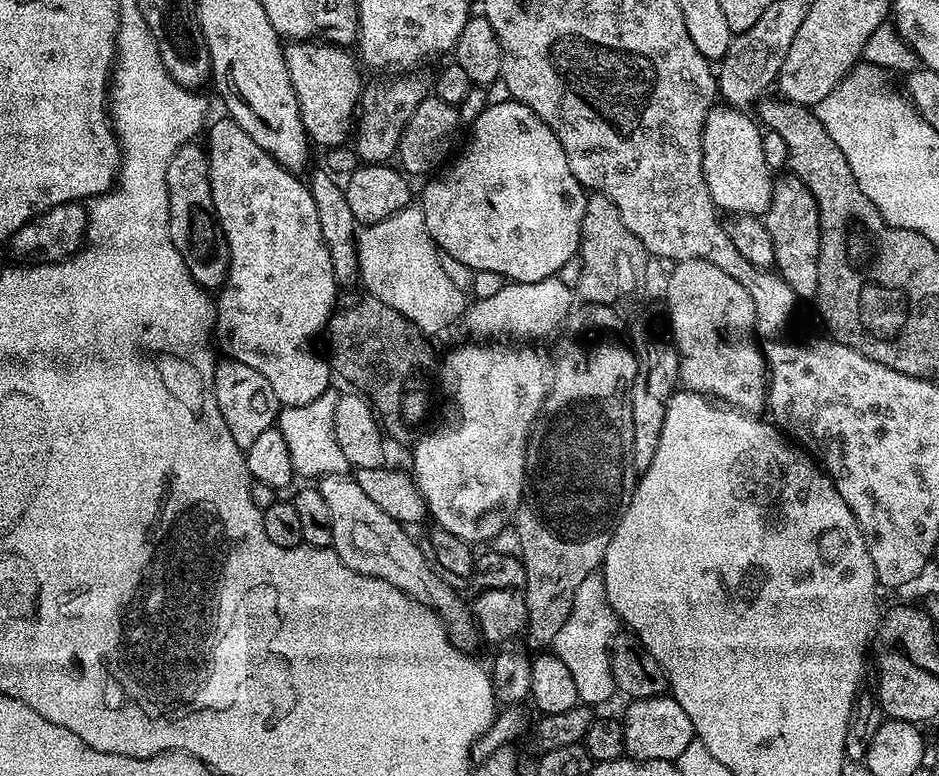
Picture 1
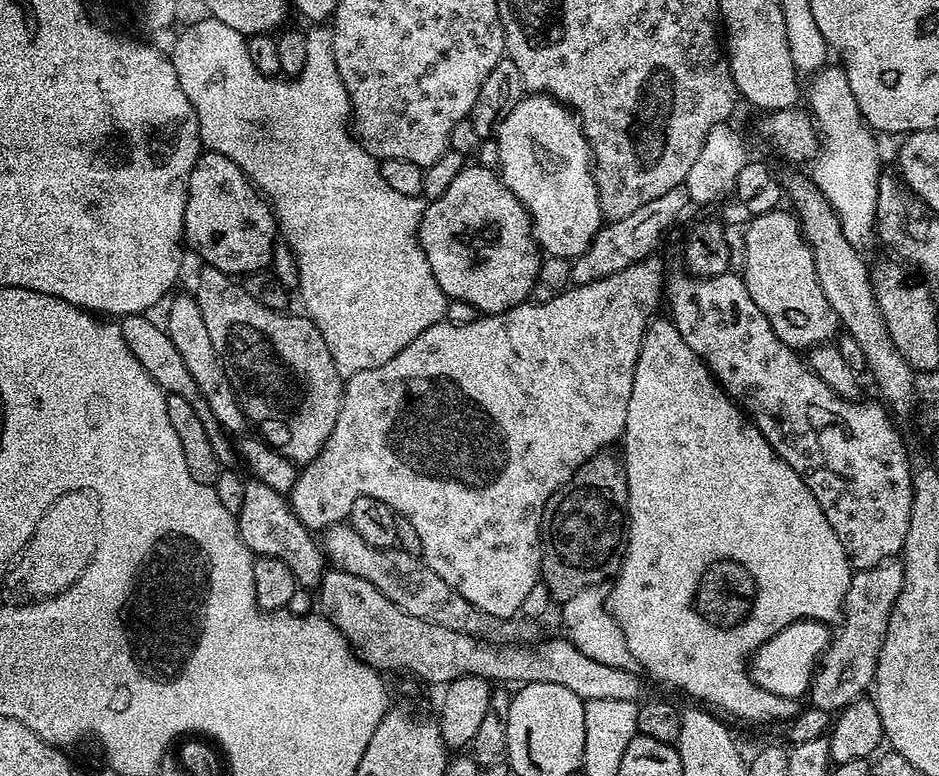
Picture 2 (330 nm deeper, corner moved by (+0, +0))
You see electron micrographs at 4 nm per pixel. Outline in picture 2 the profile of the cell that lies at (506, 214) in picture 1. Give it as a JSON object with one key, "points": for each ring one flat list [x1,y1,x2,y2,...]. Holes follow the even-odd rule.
{"points":[[466,166,446,194,425,207,420,245,449,301,468,302,480,314,505,312,525,303,538,283,542,249,532,235,532,219,493,169]]}

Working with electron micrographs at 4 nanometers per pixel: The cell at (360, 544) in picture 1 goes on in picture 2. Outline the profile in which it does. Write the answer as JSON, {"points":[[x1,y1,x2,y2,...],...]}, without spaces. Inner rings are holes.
{"points":[[173,295,167,301,169,304,166,329,170,340,174,342,174,347,178,353,182,354,182,362,186,364,191,377,197,383,198,390,201,391,201,397,207,401,207,405,218,417,221,426,229,434,240,432,243,430,244,424,246,425,244,406,241,397,239,395,236,397,237,385,234,383,229,369,220,353,214,350,214,342,210,342,210,334,206,330,206,322,202,322,202,310,198,310,195,295,175,296]]}

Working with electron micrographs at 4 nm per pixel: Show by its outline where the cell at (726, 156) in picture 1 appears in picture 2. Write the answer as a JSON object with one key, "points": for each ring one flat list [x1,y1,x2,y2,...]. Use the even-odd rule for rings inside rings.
{"points":[[784,211,767,212,747,221,742,279,750,298,754,298,754,306,762,310,780,341,788,348,807,350,829,343,837,335,838,321,830,302,826,302,826,294,822,294,814,254,804,241,799,219,791,211]]}

